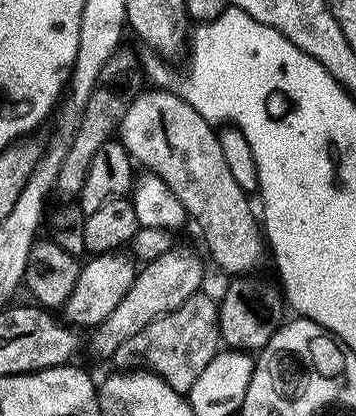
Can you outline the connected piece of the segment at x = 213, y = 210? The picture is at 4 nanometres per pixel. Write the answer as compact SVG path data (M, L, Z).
M151 89L152 91L141 90L129 102L124 116L120 118L118 128L119 142L123 143L125 149L137 164L140 163L151 174L159 176L162 181L168 183L168 188L182 201L184 214L189 220L192 219L200 226L200 235L212 254L212 259L225 271L228 277L244 277L260 263L260 258L266 255L266 240L262 230L261 220L252 212L252 203L249 192L234 181L230 174L230 165L226 165L222 145L217 128L198 113L183 99L180 94L172 89Z

